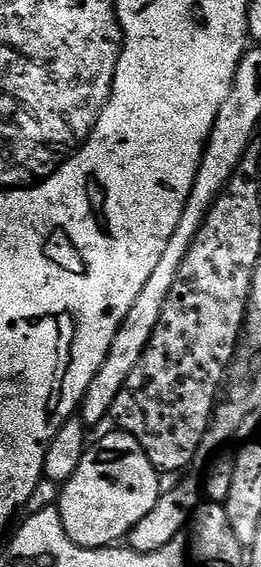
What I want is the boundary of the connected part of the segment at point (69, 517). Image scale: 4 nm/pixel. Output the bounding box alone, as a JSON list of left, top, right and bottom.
[56,433,152,549]

